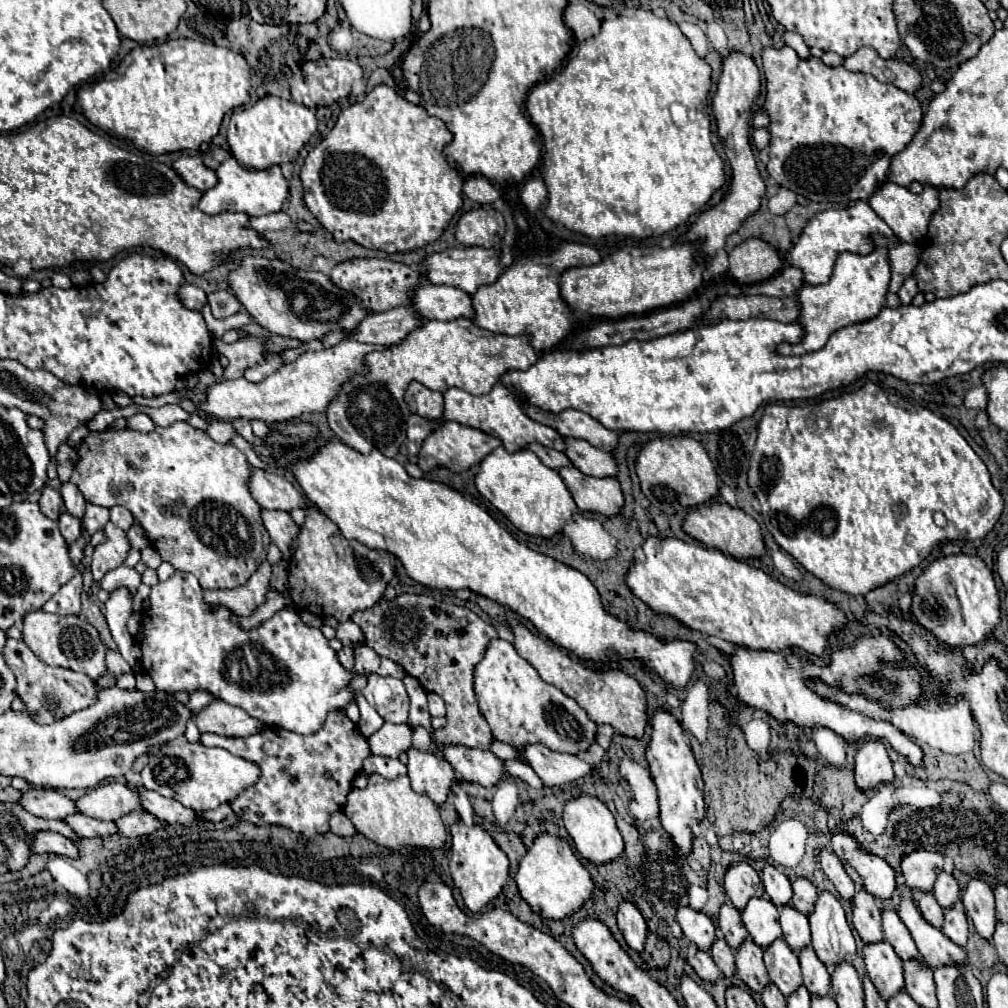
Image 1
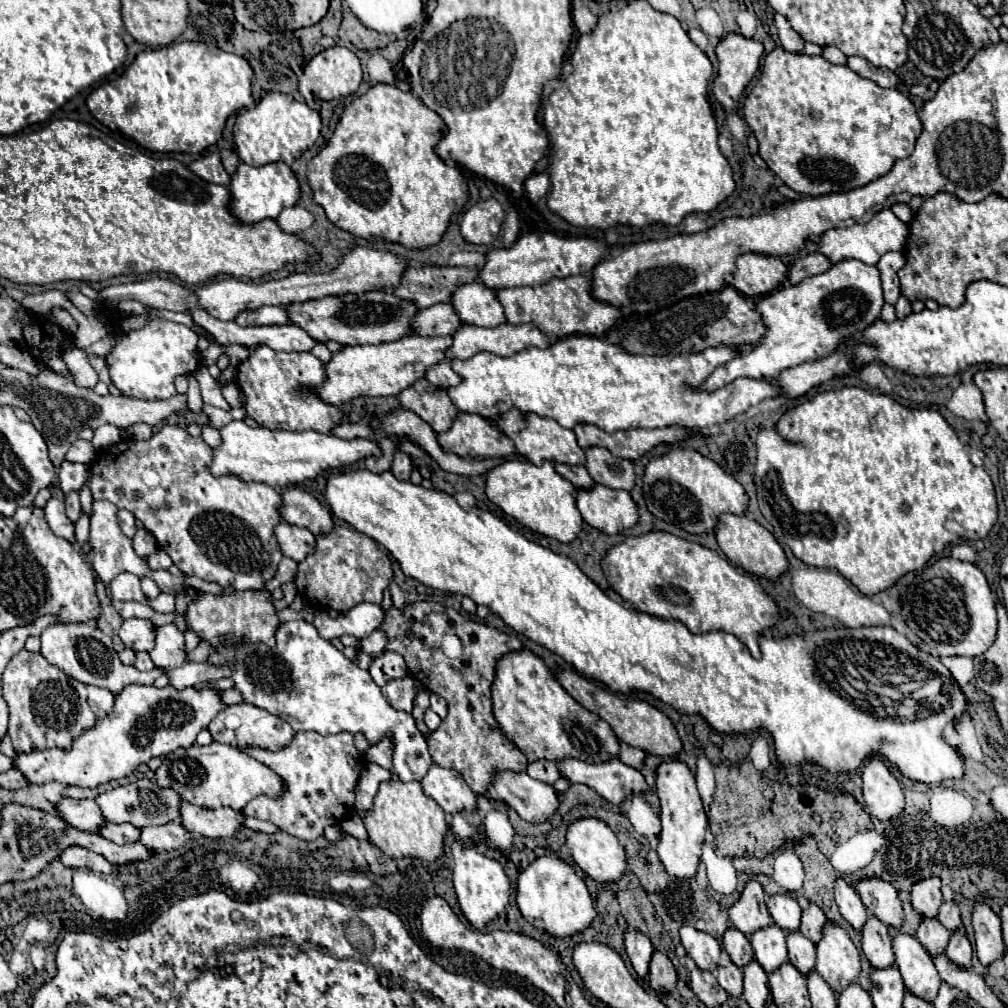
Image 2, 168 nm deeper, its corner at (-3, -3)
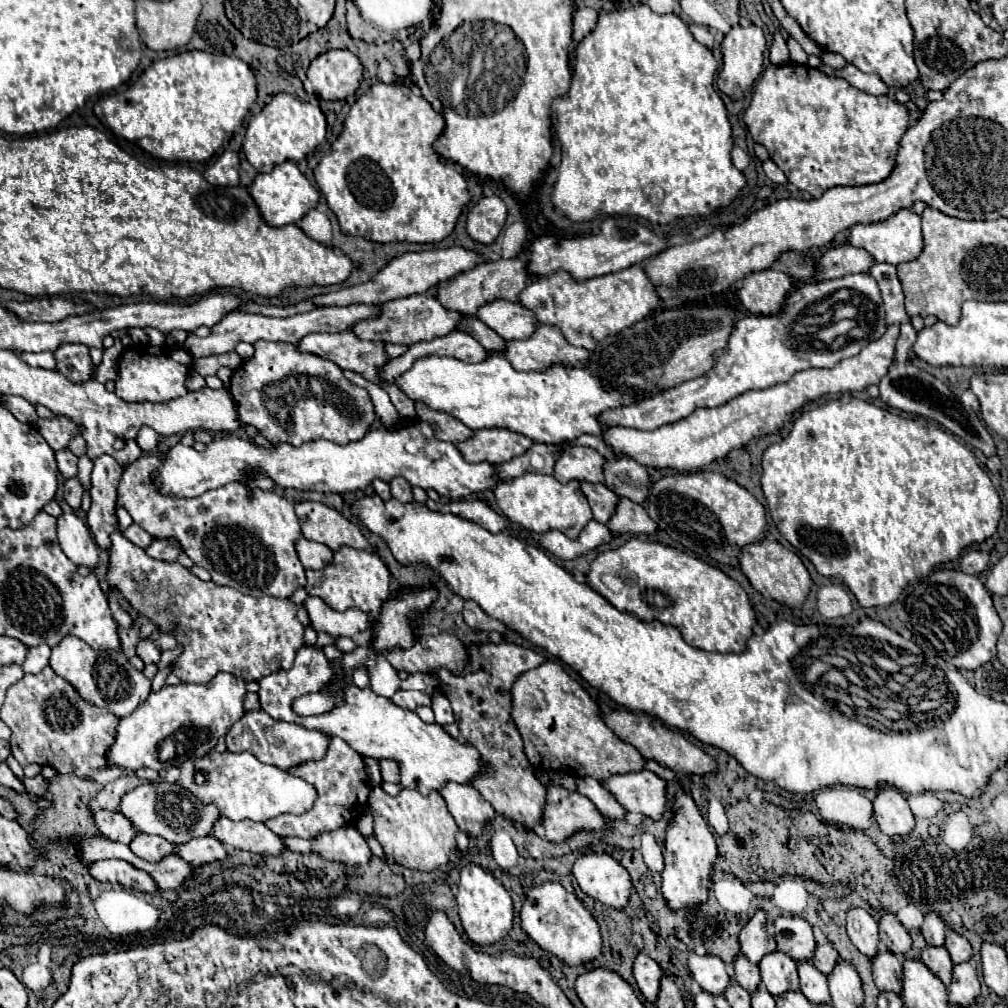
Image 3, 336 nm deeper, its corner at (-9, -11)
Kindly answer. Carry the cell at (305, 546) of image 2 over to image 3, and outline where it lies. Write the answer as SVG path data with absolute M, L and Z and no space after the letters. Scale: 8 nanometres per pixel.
M301 538L297 542L297 554L299 554L299 560L303 562L303 566L307 570L319 570L319 568L325 568L331 562L333 550L325 544Z

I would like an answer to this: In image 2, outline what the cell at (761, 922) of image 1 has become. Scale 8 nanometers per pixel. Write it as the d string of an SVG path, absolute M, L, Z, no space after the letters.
M769 924L769 928L761 928L753 932L751 946L755 952L755 960L765 968L765 972L773 972L783 962L787 962L785 932L781 932L777 924Z

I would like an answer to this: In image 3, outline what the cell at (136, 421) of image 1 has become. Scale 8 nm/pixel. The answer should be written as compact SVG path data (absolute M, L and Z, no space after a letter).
M143 426L143 428L139 428L137 438L135 438L135 442L141 446L143 452L153 452L153 450L157 448L159 440L161 440L161 436L159 436L151 426Z

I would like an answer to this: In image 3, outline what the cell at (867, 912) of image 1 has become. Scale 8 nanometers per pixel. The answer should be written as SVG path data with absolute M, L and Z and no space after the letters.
M885 948L879 950L879 954L873 958L873 980L881 992L903 992L903 960Z

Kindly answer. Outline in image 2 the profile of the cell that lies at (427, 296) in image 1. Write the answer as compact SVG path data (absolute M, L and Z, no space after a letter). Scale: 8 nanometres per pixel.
M479 282L463 284L455 288L451 296L451 306L459 320L473 326L499 326L505 322L503 308L495 296L495 290L481 286Z

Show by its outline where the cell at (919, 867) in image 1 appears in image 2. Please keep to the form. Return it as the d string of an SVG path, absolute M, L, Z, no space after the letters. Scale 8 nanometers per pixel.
M939 876L917 880L917 884L913 884L911 904L919 914L929 916L929 918L937 916L941 902L943 902L943 896L941 896L941 878Z

